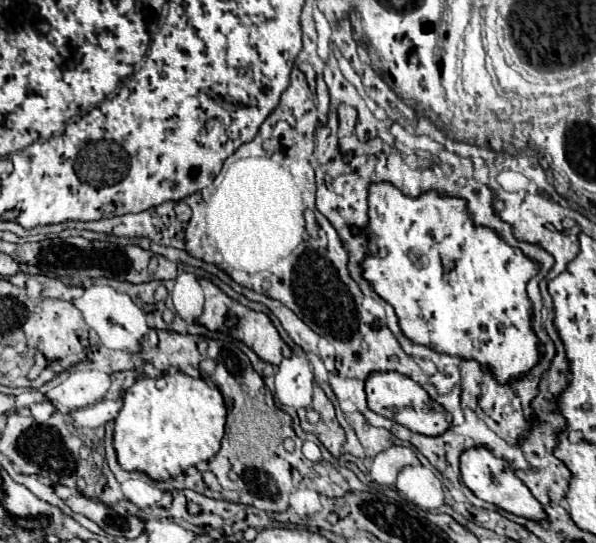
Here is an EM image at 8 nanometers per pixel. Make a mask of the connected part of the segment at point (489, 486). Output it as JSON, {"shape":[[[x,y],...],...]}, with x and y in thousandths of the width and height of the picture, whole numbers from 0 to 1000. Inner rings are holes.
{"shape":[[[790,823],[773,834],[773,886],[810,923],[827,926],[861,948],[911,959],[911,934],[891,904],[878,893],[878,886],[864,875],[864,867],[854,860],[854,853],[834,838],[827,838],[824,827],[817,823]]]}

